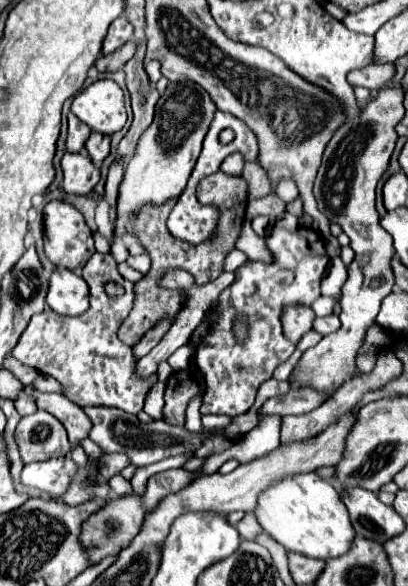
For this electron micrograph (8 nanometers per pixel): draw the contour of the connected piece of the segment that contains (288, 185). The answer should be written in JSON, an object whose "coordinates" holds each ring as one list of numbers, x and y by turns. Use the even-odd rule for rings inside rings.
{"coordinates":[[280,179,280,183,276,183,276,195,278,195,282,201,290,203,290,201,298,195,296,183,292,183,292,179]]}

